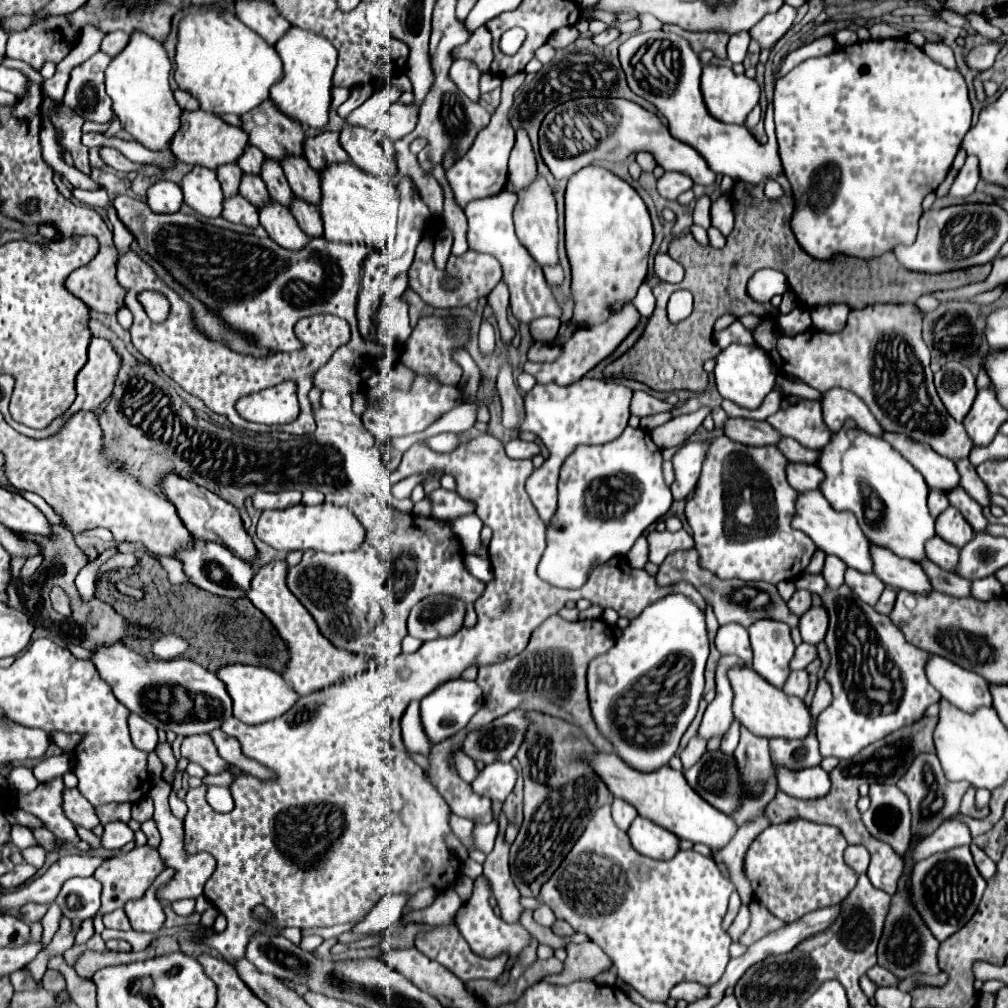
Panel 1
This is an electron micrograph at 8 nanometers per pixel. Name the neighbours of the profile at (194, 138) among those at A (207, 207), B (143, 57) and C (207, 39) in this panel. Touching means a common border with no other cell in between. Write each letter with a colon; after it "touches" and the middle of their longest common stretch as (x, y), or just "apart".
A: touches (204, 166)
B: touches (176, 130)
C: touches (209, 111)

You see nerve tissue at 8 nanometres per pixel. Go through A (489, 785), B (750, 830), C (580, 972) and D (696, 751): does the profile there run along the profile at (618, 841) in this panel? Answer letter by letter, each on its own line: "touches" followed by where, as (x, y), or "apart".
A: apart
B: touches (732, 882)
C: touches (604, 952)
D: apart

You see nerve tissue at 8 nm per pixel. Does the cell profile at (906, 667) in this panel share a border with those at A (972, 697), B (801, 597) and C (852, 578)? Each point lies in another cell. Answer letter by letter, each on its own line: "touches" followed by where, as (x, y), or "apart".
A: touches (927, 678)
B: touches (805, 589)
C: touches (865, 603)

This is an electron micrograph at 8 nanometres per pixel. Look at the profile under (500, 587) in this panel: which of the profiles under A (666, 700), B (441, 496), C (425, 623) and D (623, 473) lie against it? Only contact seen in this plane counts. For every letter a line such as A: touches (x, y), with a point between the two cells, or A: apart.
A: touches (666, 596)
B: touches (468, 499)
C: touches (444, 636)
D: touches (563, 587)

